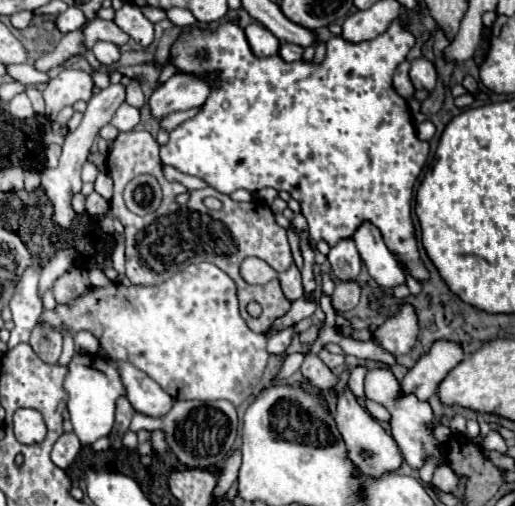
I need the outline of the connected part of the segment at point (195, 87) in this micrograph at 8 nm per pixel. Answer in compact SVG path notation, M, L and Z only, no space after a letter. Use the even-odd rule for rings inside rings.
M173 75L149 97L149 111L155 119L163 119L177 111L201 107L209 95L211 83L213 75L209 79L199 79L193 75Z

